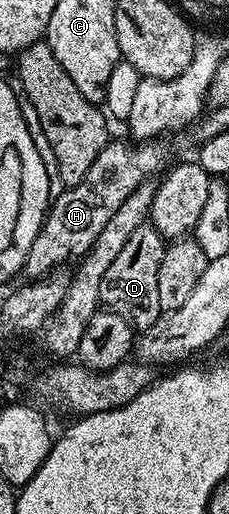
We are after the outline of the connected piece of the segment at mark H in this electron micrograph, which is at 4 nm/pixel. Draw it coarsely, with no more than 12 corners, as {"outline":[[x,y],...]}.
{"outline":[[176,137],[108,142],[51,200],[22,268],[40,279],[87,255]]}

